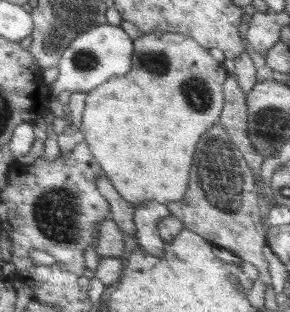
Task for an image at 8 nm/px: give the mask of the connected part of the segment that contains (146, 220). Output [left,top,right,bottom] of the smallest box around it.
[133,202,171,258]

